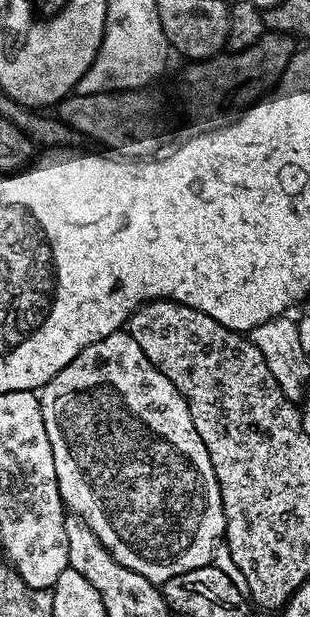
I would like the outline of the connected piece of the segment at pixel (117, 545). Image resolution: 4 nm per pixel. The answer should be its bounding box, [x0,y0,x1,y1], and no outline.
[39,332,227,584]

